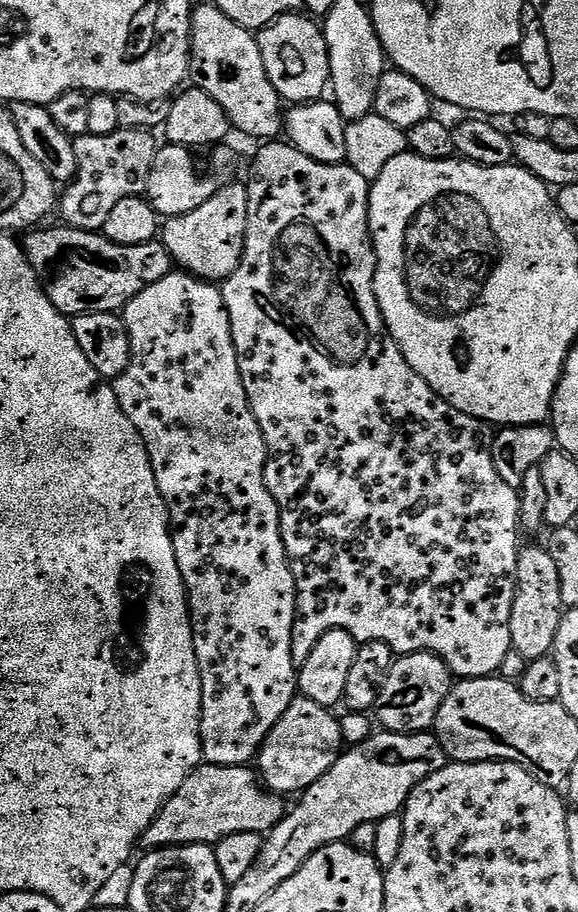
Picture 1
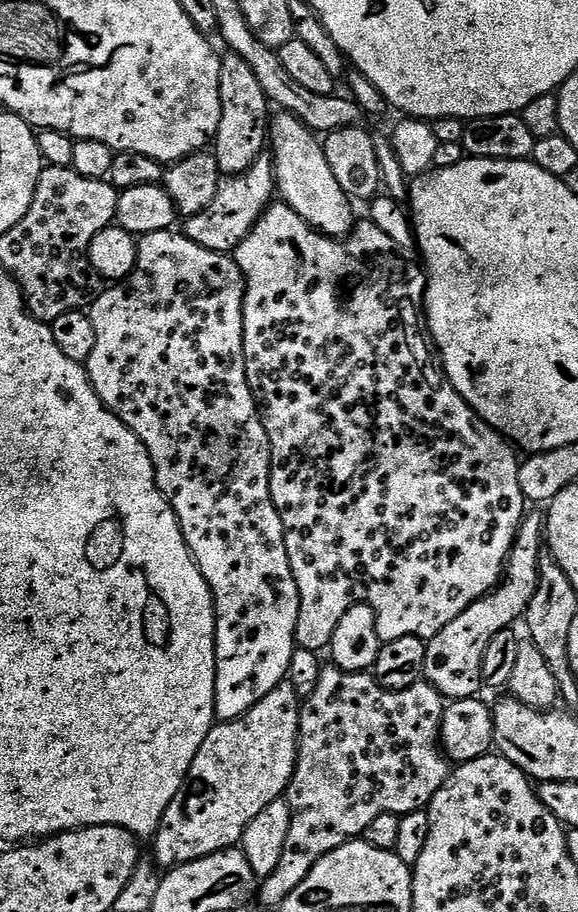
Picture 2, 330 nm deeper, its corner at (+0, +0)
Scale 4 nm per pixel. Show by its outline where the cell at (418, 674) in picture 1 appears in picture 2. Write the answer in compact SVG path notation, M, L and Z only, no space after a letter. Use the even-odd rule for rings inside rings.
M525 515L512 543L502 583L495 590L474 602L454 622L427 641L424 680L433 684L449 701L471 700L482 688L483 658L487 647L500 631L511 629L515 620L525 615L540 582L540 555L546 550L546 520L543 515Z

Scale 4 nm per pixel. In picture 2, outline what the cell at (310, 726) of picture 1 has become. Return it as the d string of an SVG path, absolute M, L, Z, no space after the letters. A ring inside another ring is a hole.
M285 678L246 715L239 716L237 720L213 724L210 734L206 734L206 742L202 742L198 754L194 754L194 762L179 794L174 802L170 802L166 814L160 820L160 828L154 837L154 860L161 869L171 870L178 864L235 849L243 841L246 826L250 826L250 822L254 822L254 818L258 818L258 814L262 814L270 802L281 799L287 793L296 769L296 755L300 745L301 703L300 696L294 694L294 686Z

